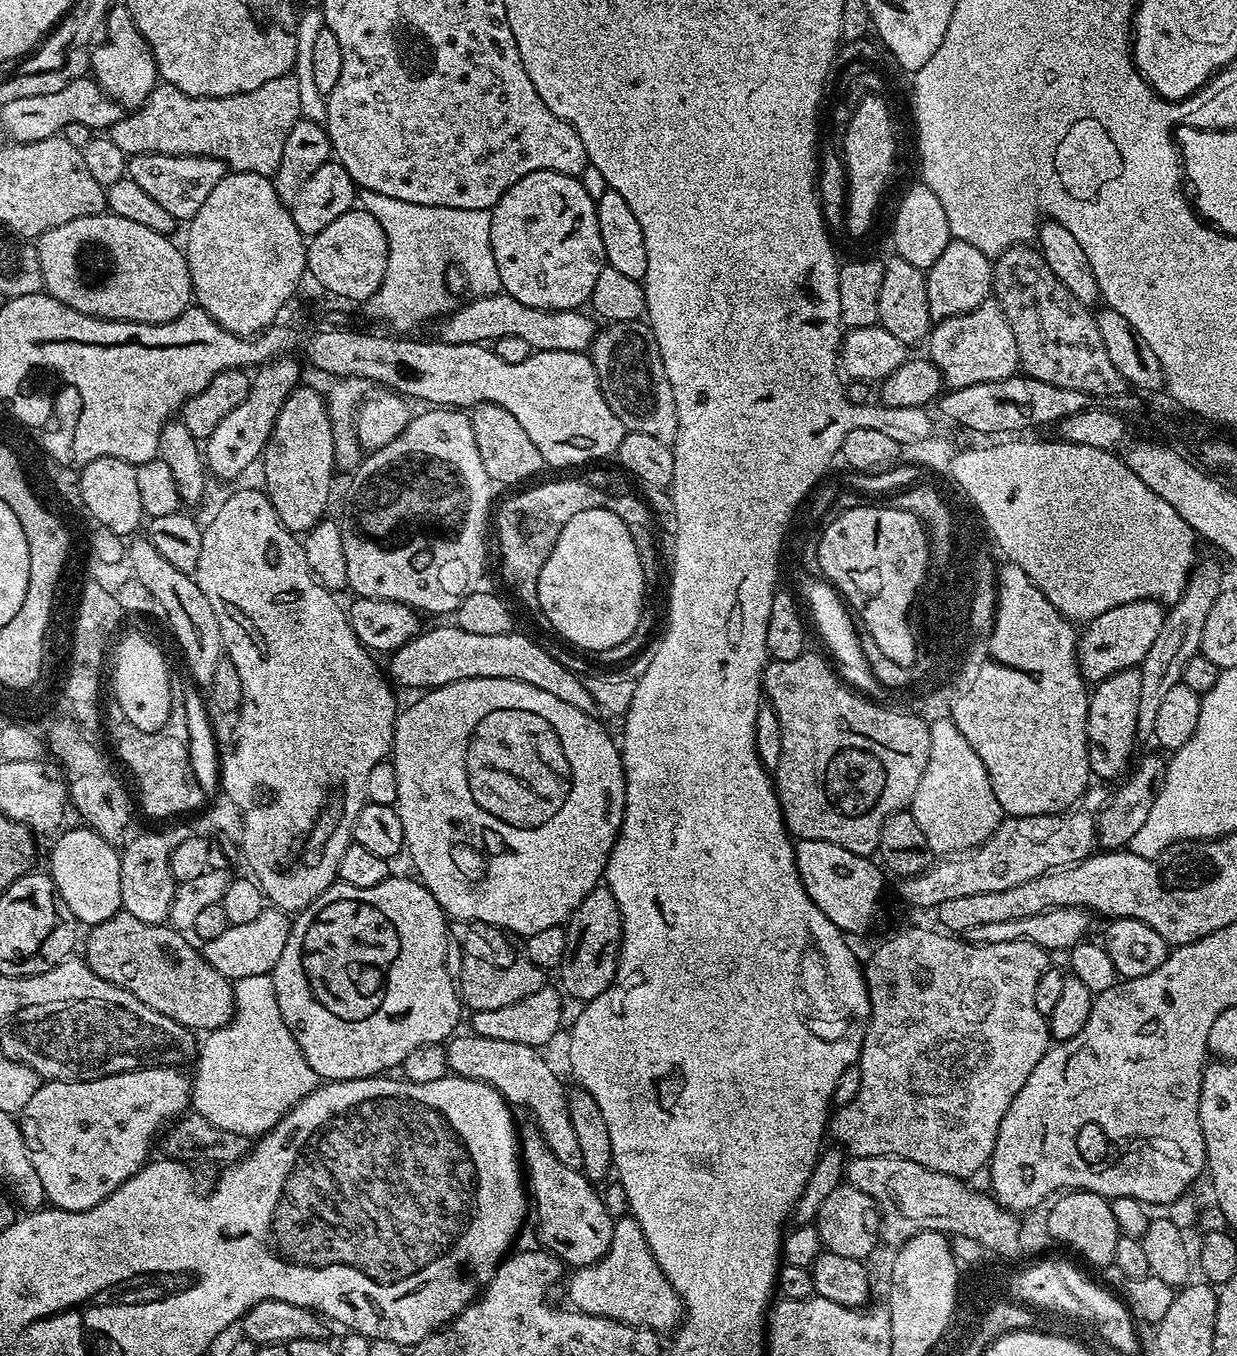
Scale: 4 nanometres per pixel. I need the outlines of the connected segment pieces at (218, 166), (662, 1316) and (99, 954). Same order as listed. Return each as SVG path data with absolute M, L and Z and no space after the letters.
M143 152L129 156L127 179L138 182L139 188L150 198L155 198L178 222L190 222L202 210L202 202L210 198L210 190L226 174L221 160L209 156L171 156L157 152Z
M627 1214L617 1219L612 1225L612 1237L606 1254L597 1264L590 1264L587 1268L577 1268L568 1280L568 1300L575 1311L585 1312L591 1316L605 1316L611 1320L621 1320L624 1324L632 1324L635 1328L650 1328L657 1334L675 1329L682 1319L682 1305L680 1295L670 1286L666 1274L658 1266L646 1238L642 1234L642 1226L632 1215Z
M123 910L106 918L106 922L91 925L87 932L88 941L84 944L83 959L90 970L94 970L94 974L98 974L106 982L124 988L134 994L134 998L146 1002L146 1006L158 1010L158 1014L166 1014L174 1018L174 1022L193 1030L204 1028L205 1033L210 1033L215 1028L224 1028L232 1023L238 999L237 989L236 992L232 989L235 988L233 981L218 974L218 970L214 970L214 966L206 962L203 951L185 933L176 931L167 923L147 924Z

